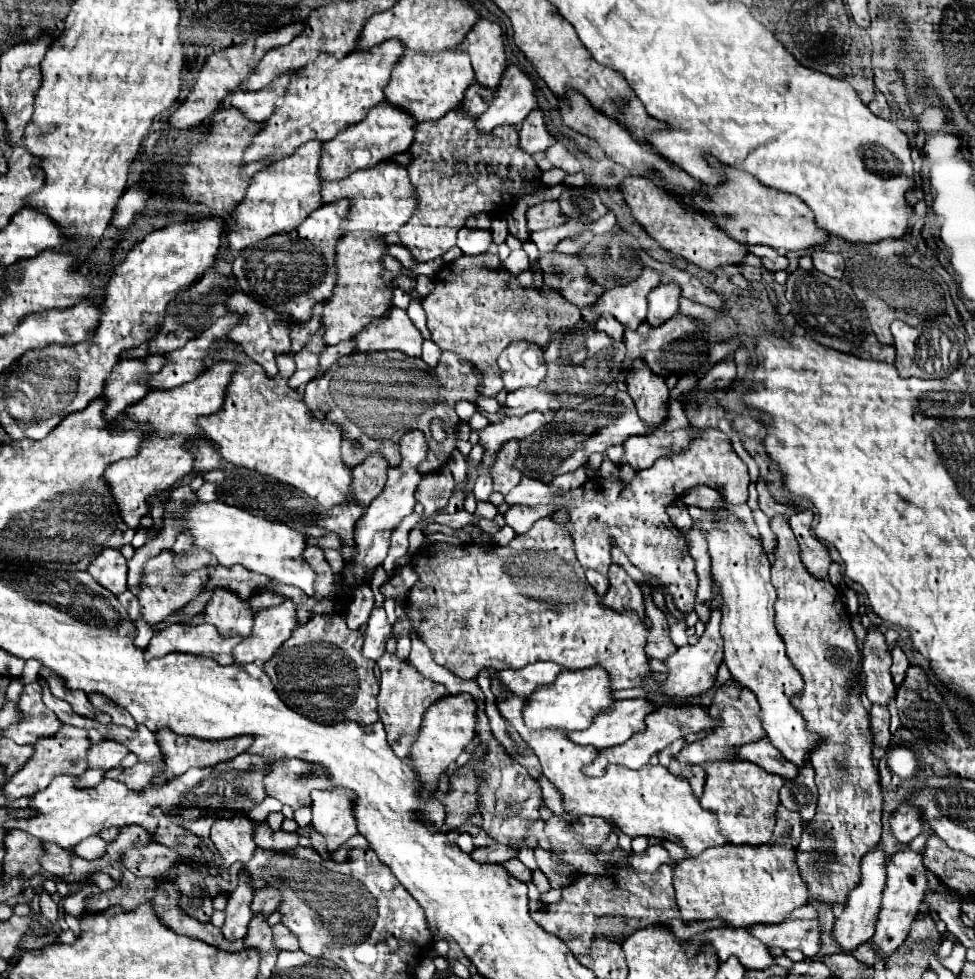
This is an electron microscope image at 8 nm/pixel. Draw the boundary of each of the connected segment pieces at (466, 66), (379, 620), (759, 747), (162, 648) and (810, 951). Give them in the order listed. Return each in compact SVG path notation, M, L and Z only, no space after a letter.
M406 50L392 70L390 84L386 86L386 100L408 110L412 116L416 116L418 122L440 120L446 112L462 104L466 88L470 84L474 84L474 70L466 52L446 50L424 54Z
M374 608L364 632L364 656L370 660L378 660L386 650L386 640L390 632L392 624L388 622L384 608Z
M768 738L742 746L742 748L740 748L740 756L742 756L742 760L760 764L766 772L776 774L776 776L786 778L786 780L792 780L792 778L798 776L798 772L800 772L800 766L796 766L796 764L790 762L790 760L786 760L786 758L778 752L778 748L772 746L772 742L770 742Z
M172 624L154 632L146 648L146 658L150 660L170 652L186 652L194 656L214 658L218 664L234 664L232 648L240 642L240 638L242 636L232 636L224 642L224 636L220 636L212 624L200 624L192 628L184 624Z
M786 920L782 924L756 924L750 926L750 934L762 940L768 948L800 950L808 958L816 958L822 948L820 920Z

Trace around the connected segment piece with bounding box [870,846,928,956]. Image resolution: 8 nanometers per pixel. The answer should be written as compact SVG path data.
M904 846L900 852L896 852L890 858L888 868L888 880L886 880L886 892L882 896L882 910L878 916L878 924L876 924L876 934L870 940L870 946L880 952L880 956L888 956L892 954L908 936L910 924L914 922L914 918L920 912L920 906L924 902L924 894L928 894L928 870L924 868L924 854L910 850L908 846Z

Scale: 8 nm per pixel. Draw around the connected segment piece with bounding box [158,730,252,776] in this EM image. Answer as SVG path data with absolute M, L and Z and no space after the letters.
M172 730L158 732L164 762L172 776L184 774L188 768L214 766L216 762L230 760L248 750L252 736L238 736L228 740L200 740L196 736L180 736Z

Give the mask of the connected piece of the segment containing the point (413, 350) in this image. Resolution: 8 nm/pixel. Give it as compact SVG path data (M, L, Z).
M392 306L386 316L374 320L366 332L360 332L356 338L358 352L376 352L376 350L402 350L412 358L422 356L423 338L420 330L412 324L406 310Z

